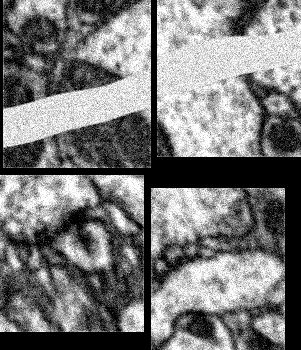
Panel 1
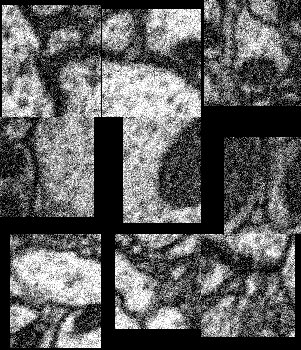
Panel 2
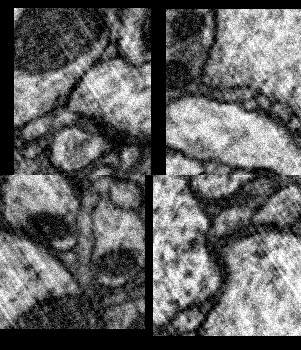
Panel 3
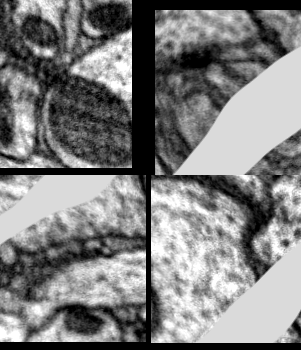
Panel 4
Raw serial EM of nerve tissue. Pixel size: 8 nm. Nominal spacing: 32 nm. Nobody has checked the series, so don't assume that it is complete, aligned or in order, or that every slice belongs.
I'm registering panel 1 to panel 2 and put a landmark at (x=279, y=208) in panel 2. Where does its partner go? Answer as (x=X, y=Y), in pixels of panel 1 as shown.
(x=45, y=163)

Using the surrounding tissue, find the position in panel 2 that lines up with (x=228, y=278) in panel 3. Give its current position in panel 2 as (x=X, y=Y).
(x=61, y=105)

